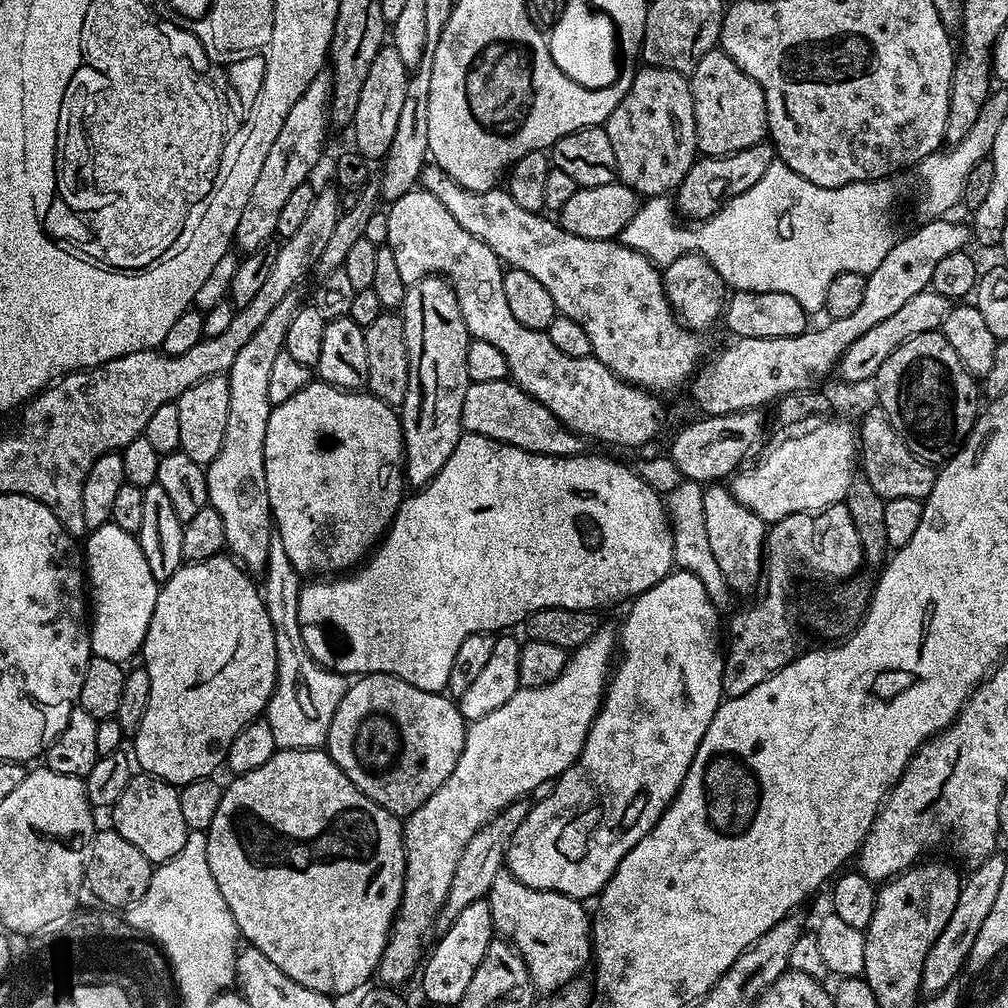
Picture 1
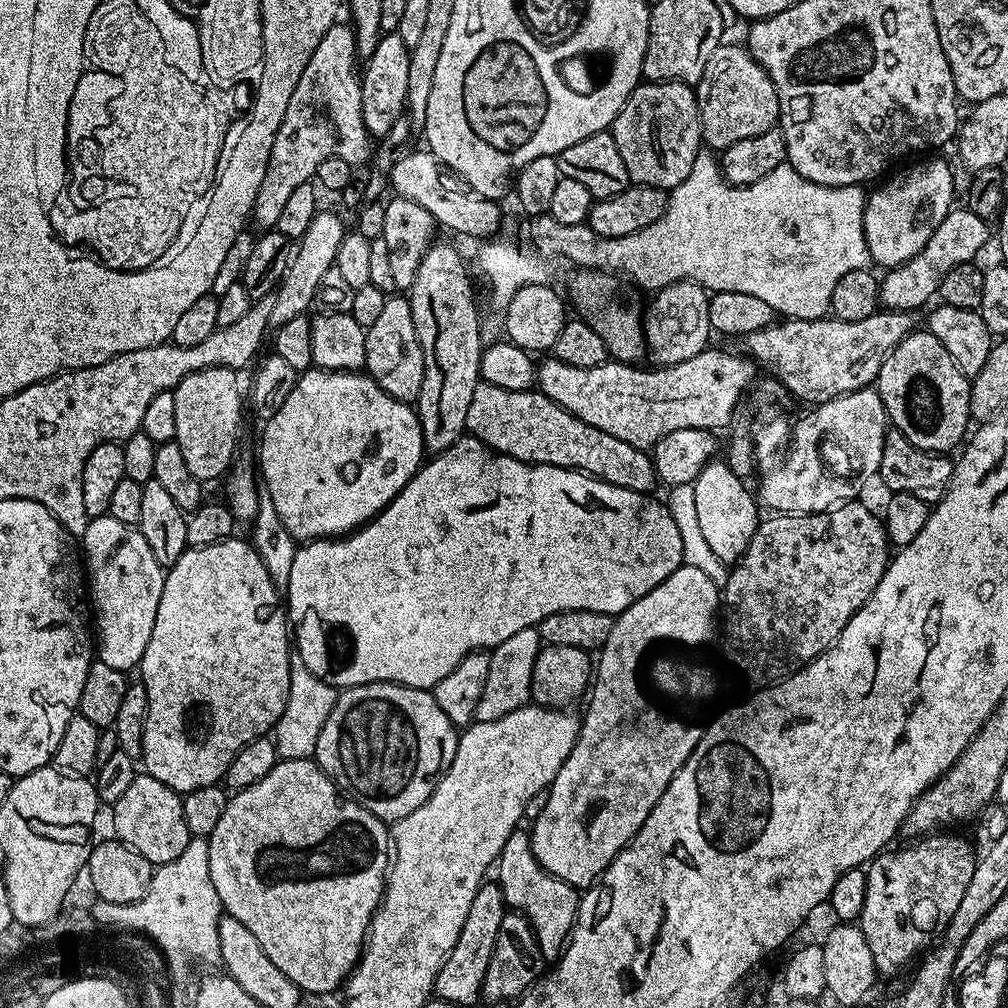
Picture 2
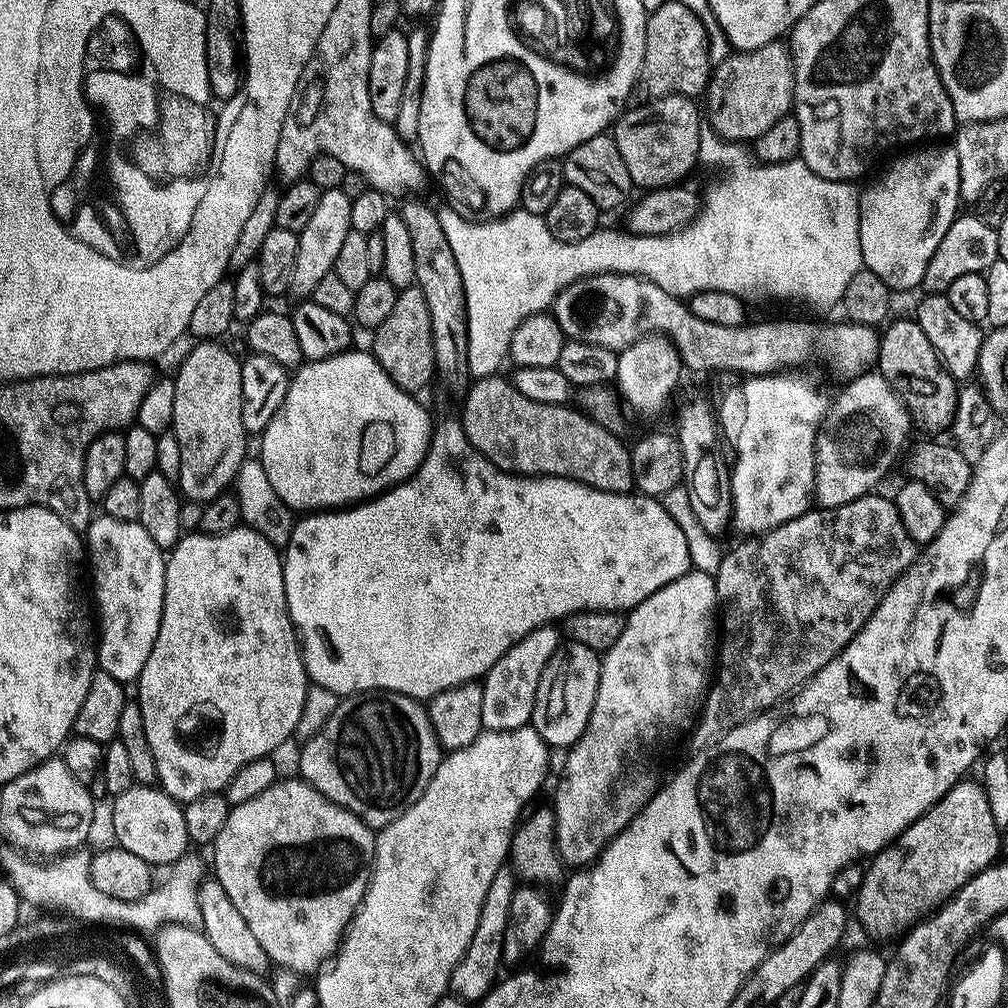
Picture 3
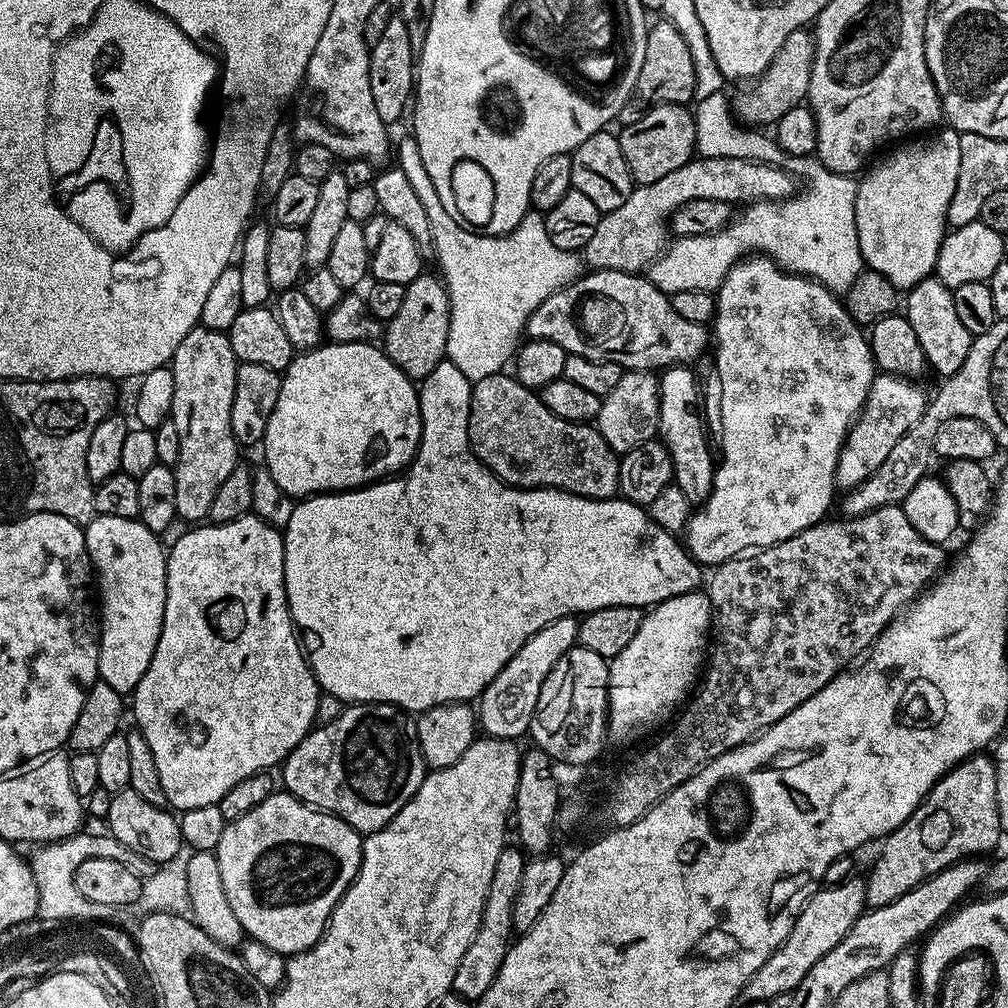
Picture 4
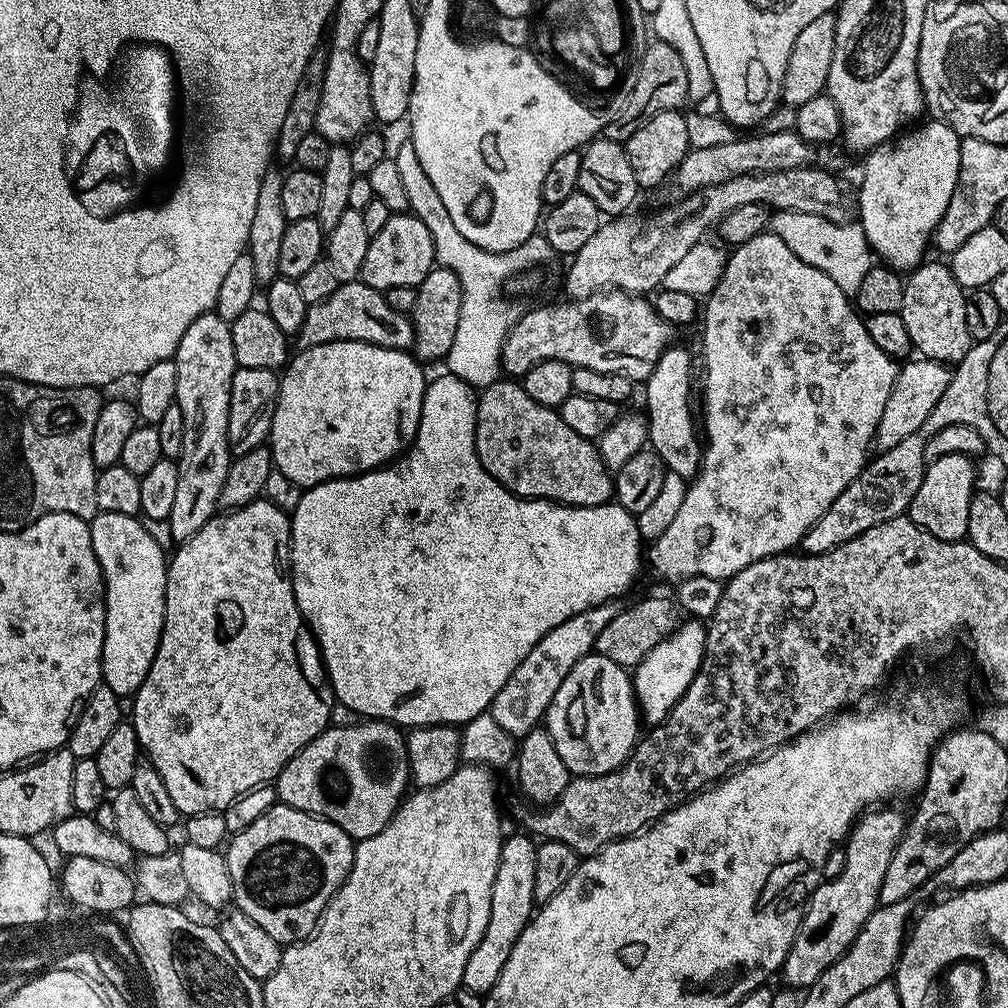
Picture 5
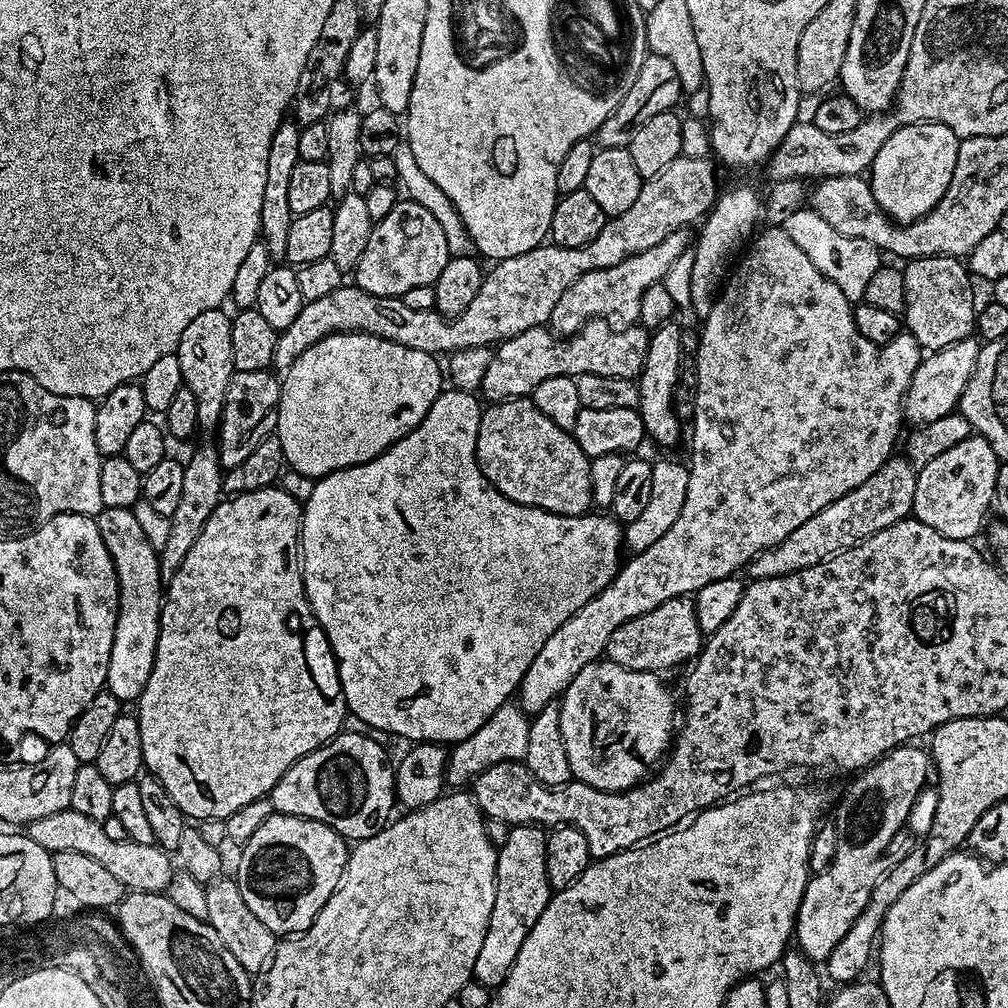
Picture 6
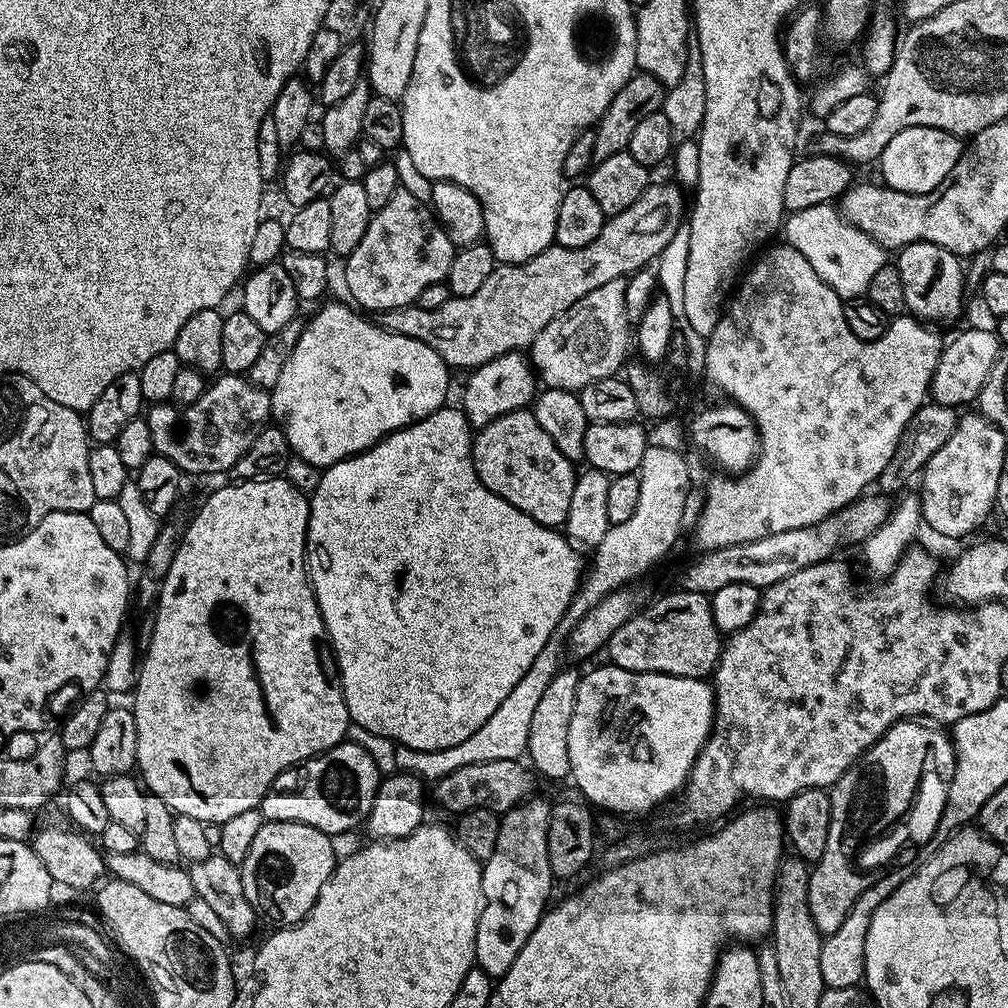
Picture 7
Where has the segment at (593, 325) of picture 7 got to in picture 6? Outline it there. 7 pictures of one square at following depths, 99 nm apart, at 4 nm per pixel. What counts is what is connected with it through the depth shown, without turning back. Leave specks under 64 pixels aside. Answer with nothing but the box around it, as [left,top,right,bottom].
[550,228,690,338]

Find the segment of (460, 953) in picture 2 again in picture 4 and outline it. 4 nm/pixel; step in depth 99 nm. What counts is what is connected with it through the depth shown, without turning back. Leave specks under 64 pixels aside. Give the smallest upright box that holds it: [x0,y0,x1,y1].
[452,846,526,1002]

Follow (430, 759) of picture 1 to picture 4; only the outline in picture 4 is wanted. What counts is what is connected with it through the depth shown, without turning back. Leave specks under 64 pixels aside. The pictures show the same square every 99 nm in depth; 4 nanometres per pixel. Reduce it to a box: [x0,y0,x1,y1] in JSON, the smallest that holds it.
[282,704,426,834]

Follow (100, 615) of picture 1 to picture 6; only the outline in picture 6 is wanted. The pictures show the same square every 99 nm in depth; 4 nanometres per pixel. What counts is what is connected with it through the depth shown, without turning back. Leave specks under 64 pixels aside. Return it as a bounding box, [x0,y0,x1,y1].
[94,508,162,702]

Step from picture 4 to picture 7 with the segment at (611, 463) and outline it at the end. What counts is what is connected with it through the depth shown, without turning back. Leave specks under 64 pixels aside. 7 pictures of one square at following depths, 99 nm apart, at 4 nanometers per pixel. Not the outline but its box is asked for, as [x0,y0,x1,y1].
[472,408,578,529]

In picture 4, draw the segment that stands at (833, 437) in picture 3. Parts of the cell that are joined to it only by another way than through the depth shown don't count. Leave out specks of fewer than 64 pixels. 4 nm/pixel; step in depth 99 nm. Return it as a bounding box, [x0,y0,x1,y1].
[836,374,926,489]

